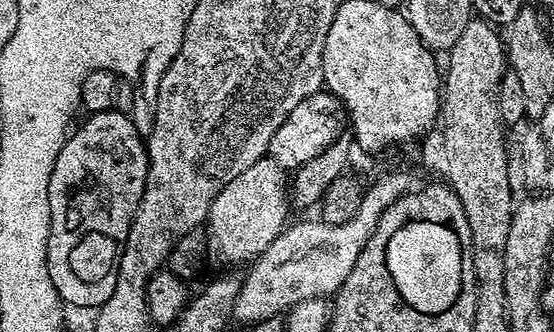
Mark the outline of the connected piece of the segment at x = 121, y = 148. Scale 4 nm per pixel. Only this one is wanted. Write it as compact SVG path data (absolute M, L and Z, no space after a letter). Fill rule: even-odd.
M113 108L107 109L104 113L94 113L83 118L85 121L80 126L77 124L71 130L70 136L64 142L62 151L58 151L58 159L54 159L54 171L50 171L50 187L48 188L48 198L50 199L50 235L48 236L48 270L50 279L58 291L61 302L65 306L73 305L76 309L89 309L95 311L110 299L114 291L116 282L116 272L120 262L120 251L123 249L128 232L132 226L134 215L138 211L138 203L142 199L142 191L146 187L146 175L148 174L148 150L145 138L141 137L140 132L132 121L131 116L116 113Z

